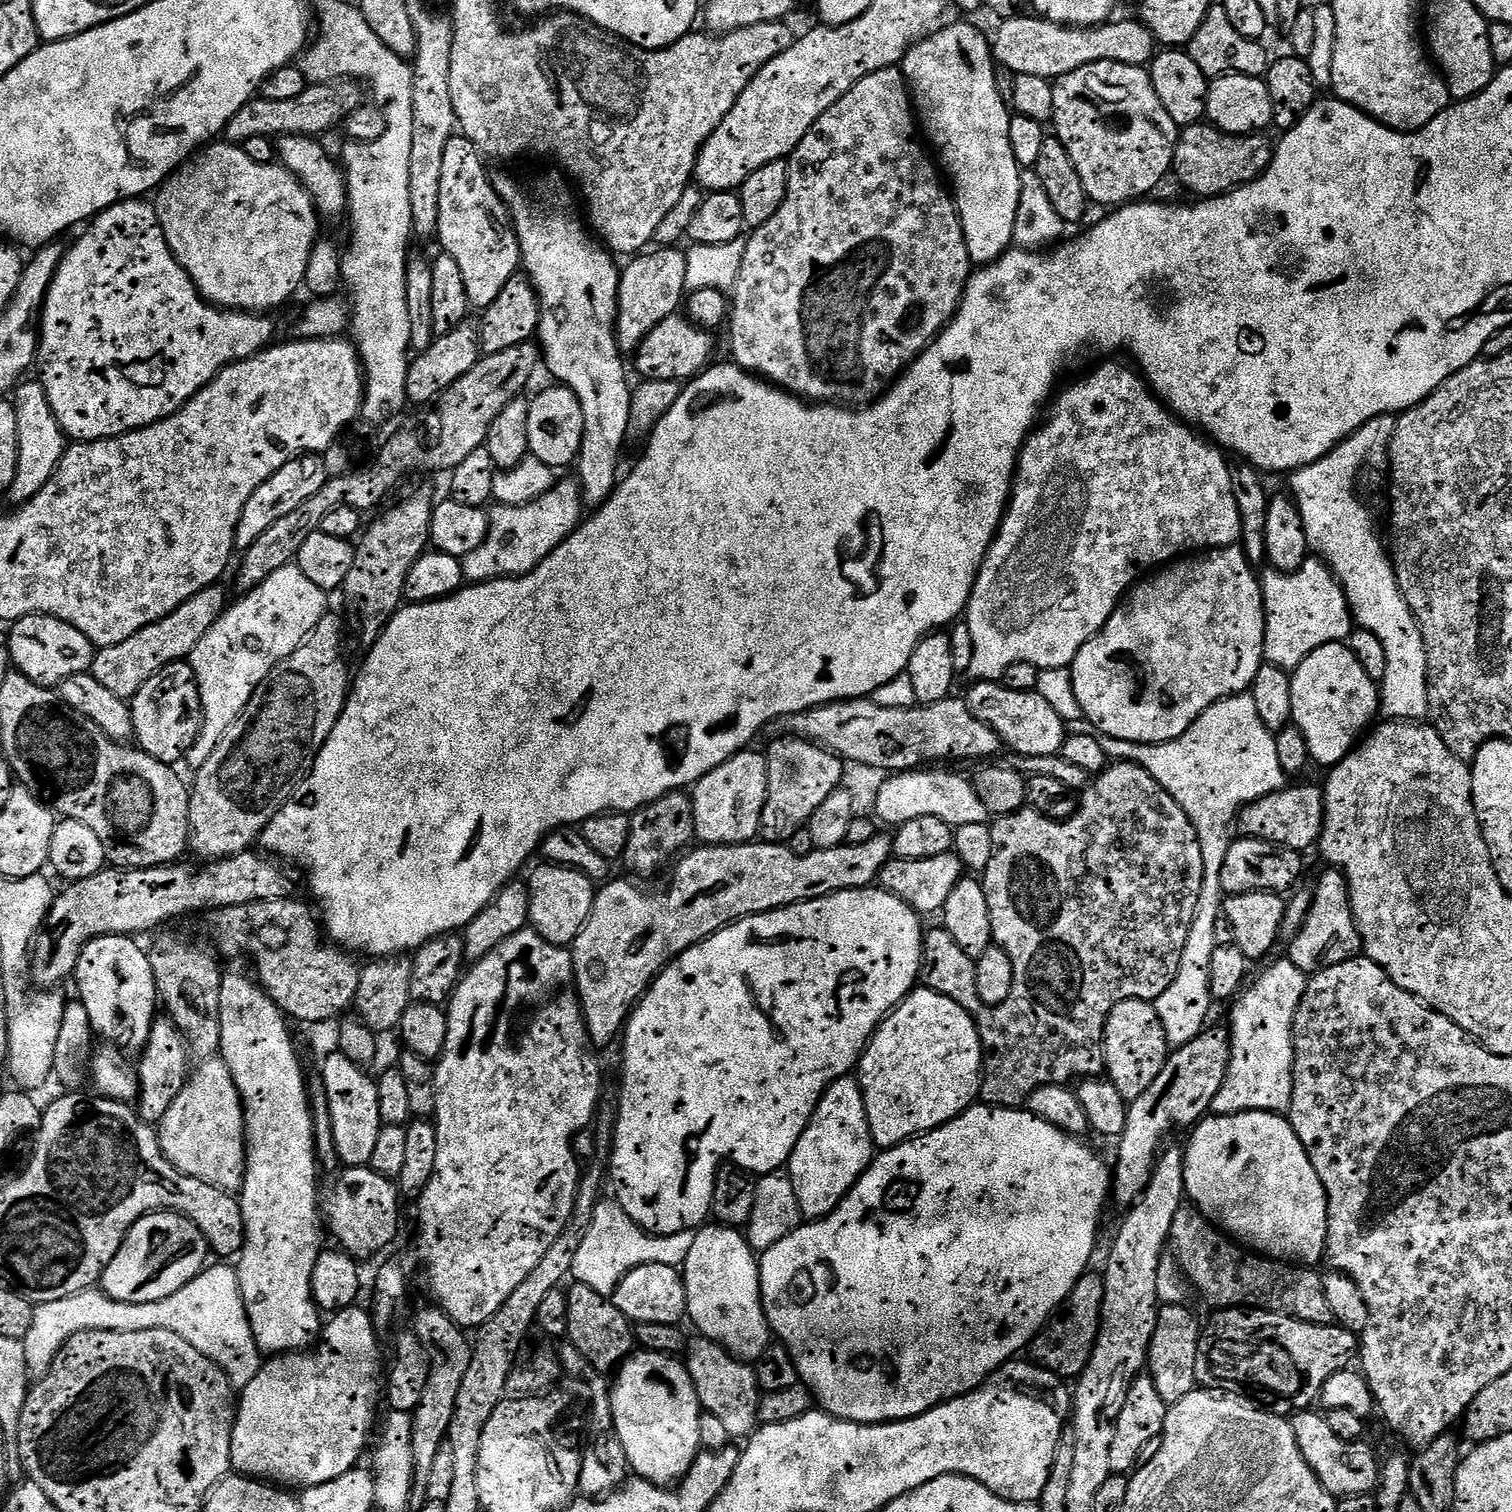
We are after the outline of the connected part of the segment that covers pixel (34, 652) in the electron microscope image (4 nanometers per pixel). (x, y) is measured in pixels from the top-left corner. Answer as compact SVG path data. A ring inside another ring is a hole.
M23 616L15 621L8 632L8 649L15 671L25 681L50 689L55 689L72 675L87 673L94 655L94 645L82 630L74 630L74 626L53 616Z

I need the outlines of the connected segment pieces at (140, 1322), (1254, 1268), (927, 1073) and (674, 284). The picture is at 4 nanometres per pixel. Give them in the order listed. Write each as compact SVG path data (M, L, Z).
M205 1270L195 1276L186 1286L182 1286L178 1294L170 1294L170 1298L158 1302L142 1302L141 1304L118 1302L107 1296L99 1287L93 1286L78 1294L70 1294L70 1298L58 1298L58 1302L35 1305L32 1309L30 1330L24 1335L22 1341L29 1377L45 1376L48 1373L48 1367L52 1365L54 1358L67 1340L79 1332L93 1332L94 1330L110 1330L111 1332L168 1330L178 1334L183 1340L190 1342L190 1346L203 1352L204 1356L220 1368L231 1383L240 1390L244 1389L260 1373L262 1367L261 1361L256 1361L258 1349L248 1325L248 1316L244 1312L244 1303L240 1297L240 1283L237 1282L236 1273L232 1270L228 1272Z
M1181 1206L1174 1214L1168 1235L1170 1255L1177 1268L1204 1295L1204 1300L1216 1310L1243 1308L1275 1312L1277 1316L1292 1316L1307 1324L1331 1324L1334 1317L1326 1306L1326 1294L1321 1273L1311 1272L1308 1266L1270 1260L1266 1256L1245 1250L1229 1238L1195 1206Z
M917 986L904 1001L885 1016L864 1050L858 1065L858 1079L866 1106L873 1145L883 1150L902 1144L924 1132L933 1132L946 1122L958 1118L980 1095L980 1082L984 1067L982 1032L972 1021L965 1005L938 994L933 988Z
M653 247L627 261L620 273L620 293L616 303L616 338L625 353L635 353L641 342L666 318L677 315L686 296L688 258L679 247Z

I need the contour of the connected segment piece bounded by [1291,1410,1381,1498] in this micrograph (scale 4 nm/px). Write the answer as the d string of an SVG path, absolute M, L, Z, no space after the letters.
M1305 1410L1291 1421L1302 1454L1308 1465L1320 1479L1320 1485L1329 1495L1337 1498L1345 1496L1367 1496L1375 1493L1376 1483L1380 1477L1381 1461L1376 1460L1368 1442L1353 1442L1338 1438L1334 1430L1330 1430L1327 1419L1319 1416L1316 1410Z

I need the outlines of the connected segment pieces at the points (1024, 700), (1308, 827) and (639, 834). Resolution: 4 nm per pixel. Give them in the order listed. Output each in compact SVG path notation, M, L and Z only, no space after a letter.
M976 682L966 695L966 703L969 710L983 722L985 729L997 732L1010 747L1016 751L1017 757L1021 756L1054 756L1059 753L1064 745L1066 735L1066 721L1055 712L1054 707L1046 702L1035 690L1030 692L1019 692L1005 688L1000 682Z
M1304 784L1301 788L1285 786L1241 808L1238 817L1239 835L1249 840L1262 840L1269 846L1289 848L1292 852L1307 853L1308 847L1320 839L1324 825L1324 794L1319 787Z
M687 791L666 794L631 813L631 817L630 842L626 842L622 864L633 872L633 877L654 875L664 863L667 865L673 857L683 853L693 843L694 810L692 797Z

